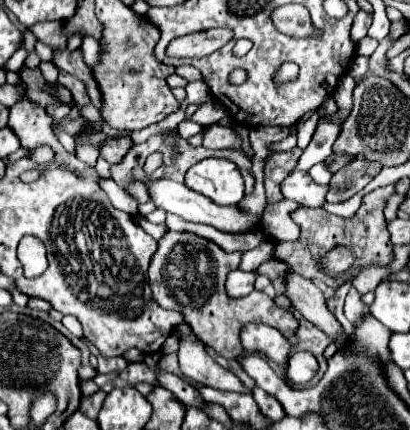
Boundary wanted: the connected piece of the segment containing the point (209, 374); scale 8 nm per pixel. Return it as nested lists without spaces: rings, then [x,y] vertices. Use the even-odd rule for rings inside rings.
[[[180,324],[180,352],[178,352],[178,362],[184,378],[194,380],[202,386],[210,386],[220,392],[242,392],[246,394],[246,386],[240,382],[238,376],[234,376],[230,370],[222,368],[216,364],[204,350],[204,346],[194,344],[188,338],[188,324]]]

